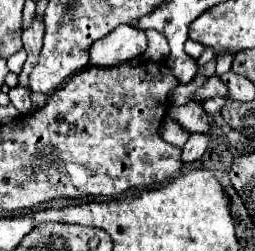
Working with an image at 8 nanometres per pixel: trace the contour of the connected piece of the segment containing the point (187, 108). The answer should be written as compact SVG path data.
M188 102L184 106L176 106L168 110L168 116L176 118L188 132L206 132L210 128L208 114L202 108L202 102Z

